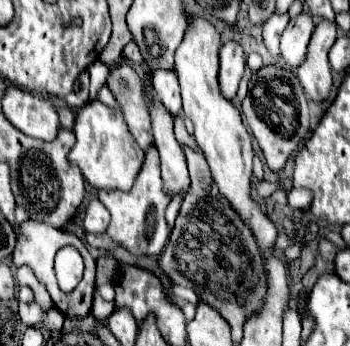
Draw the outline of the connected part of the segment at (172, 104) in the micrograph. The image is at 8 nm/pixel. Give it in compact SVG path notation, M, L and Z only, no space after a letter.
M157 69L153 71L153 87L157 91L157 97L165 103L165 107L173 113L181 113L181 89L177 83L177 75L173 69Z

